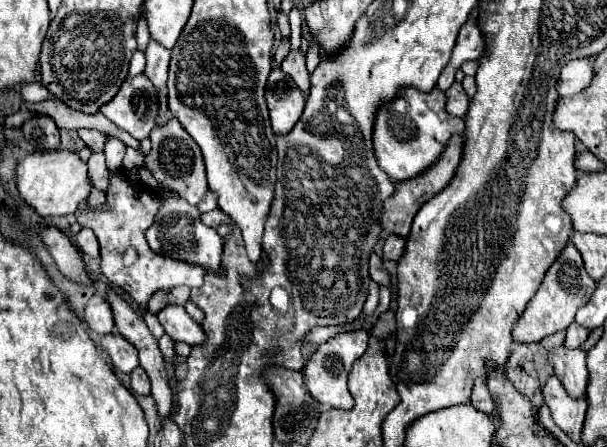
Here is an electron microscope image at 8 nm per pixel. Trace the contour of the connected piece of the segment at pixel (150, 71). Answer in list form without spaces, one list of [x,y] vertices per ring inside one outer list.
[[[151,40],[149,46],[147,46],[147,52],[145,52],[145,58],[147,58],[147,66],[143,70],[143,76],[147,76],[151,80],[151,84],[155,86],[157,104],[159,104],[155,124],[165,126],[169,122],[169,118],[171,118],[169,108],[167,108],[167,86],[165,86],[171,52],[167,48],[163,48],[161,44],[155,44],[155,40]]]

